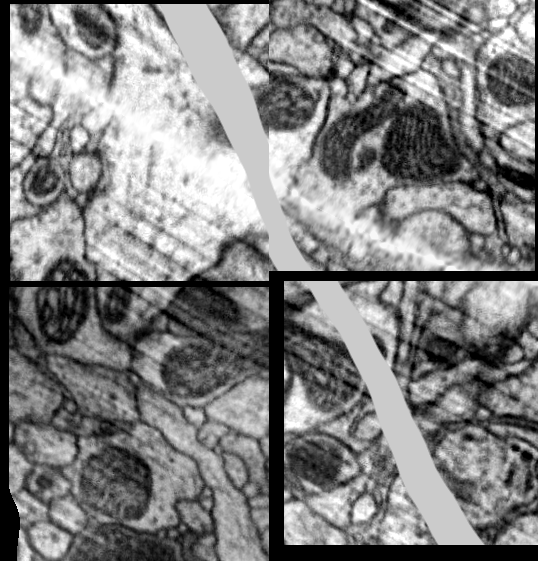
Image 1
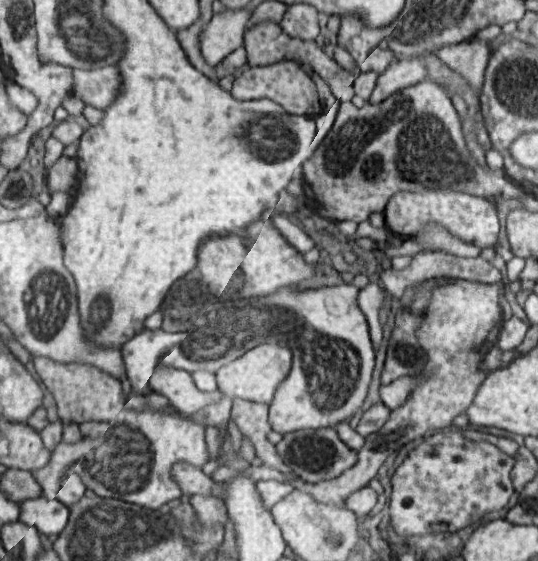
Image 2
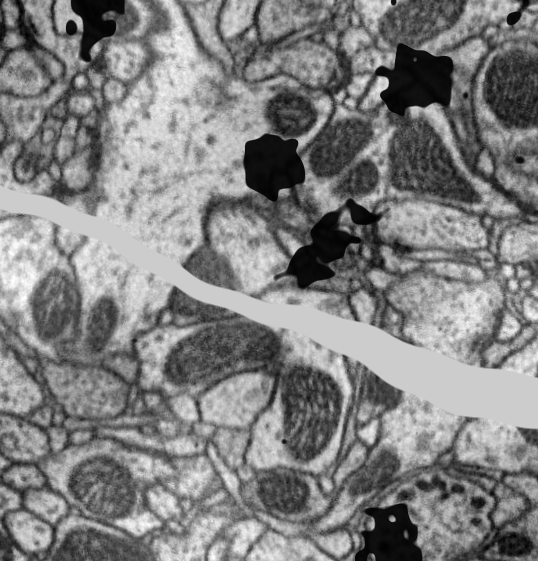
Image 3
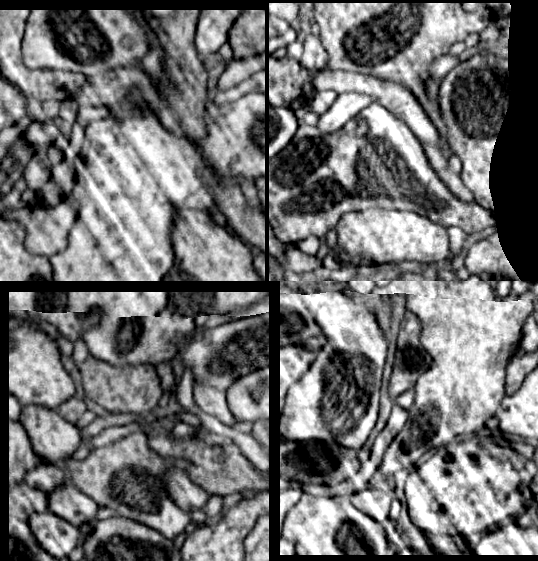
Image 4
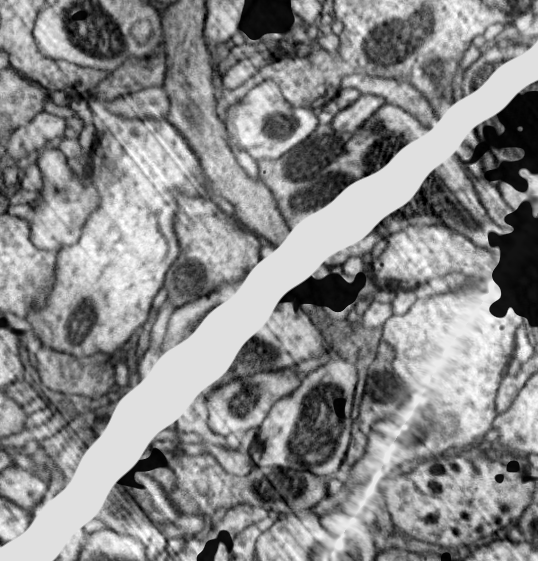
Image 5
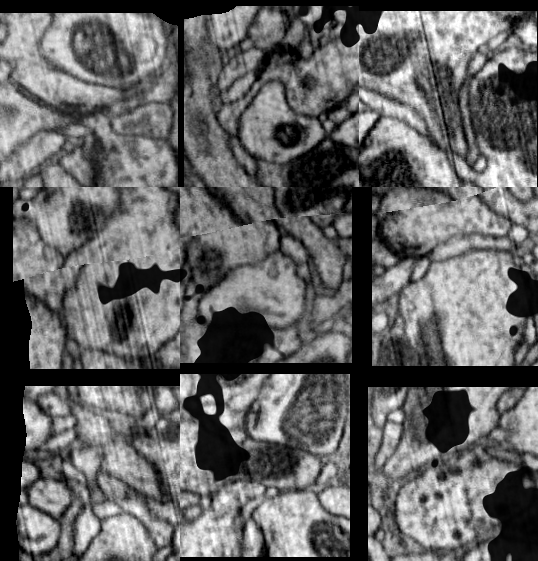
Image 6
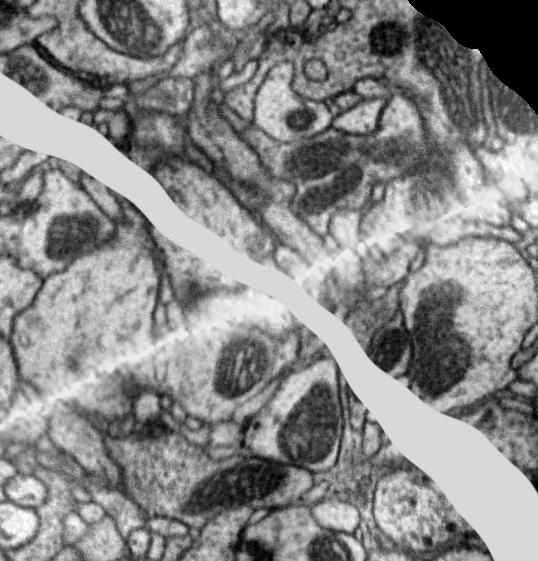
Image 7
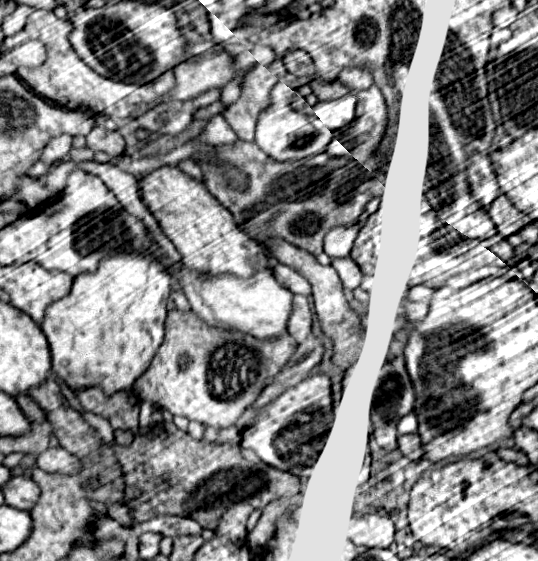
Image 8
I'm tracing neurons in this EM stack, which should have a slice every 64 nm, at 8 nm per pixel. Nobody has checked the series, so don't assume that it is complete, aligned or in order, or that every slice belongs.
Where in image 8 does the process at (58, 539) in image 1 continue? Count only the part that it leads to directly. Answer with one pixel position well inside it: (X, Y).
(7, 530)

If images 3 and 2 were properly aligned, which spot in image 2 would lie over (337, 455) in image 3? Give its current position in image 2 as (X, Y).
(359, 414)

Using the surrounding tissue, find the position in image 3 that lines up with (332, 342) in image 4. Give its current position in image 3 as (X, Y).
(297, 365)

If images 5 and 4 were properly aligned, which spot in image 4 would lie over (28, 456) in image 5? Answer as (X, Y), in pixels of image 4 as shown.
(73, 470)

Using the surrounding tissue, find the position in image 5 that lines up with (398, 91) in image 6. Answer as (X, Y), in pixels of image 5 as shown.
(399, 80)

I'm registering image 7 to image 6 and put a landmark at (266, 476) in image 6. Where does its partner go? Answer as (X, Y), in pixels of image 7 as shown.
(259, 495)

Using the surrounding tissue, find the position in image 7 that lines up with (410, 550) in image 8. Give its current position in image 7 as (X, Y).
(374, 538)

